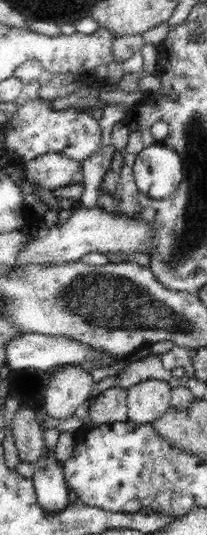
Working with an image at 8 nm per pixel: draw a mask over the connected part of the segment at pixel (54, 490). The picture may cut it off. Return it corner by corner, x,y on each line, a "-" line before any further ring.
47,449
35,462
31,476
37,494
38,505
48,514
61,511
68,503
68,485
64,479
63,464
56,461
54,451

